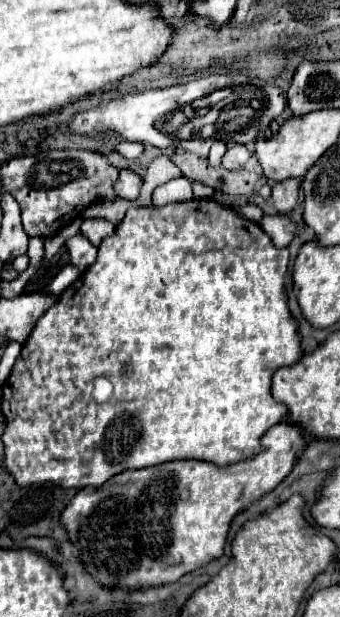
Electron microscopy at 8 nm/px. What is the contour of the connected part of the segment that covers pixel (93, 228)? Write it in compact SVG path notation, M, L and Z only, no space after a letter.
M100 217L98 219L82 219L80 233L86 235L92 241L92 245L98 247L104 237L114 233L114 225L110 221L106 221L106 219L100 219Z

